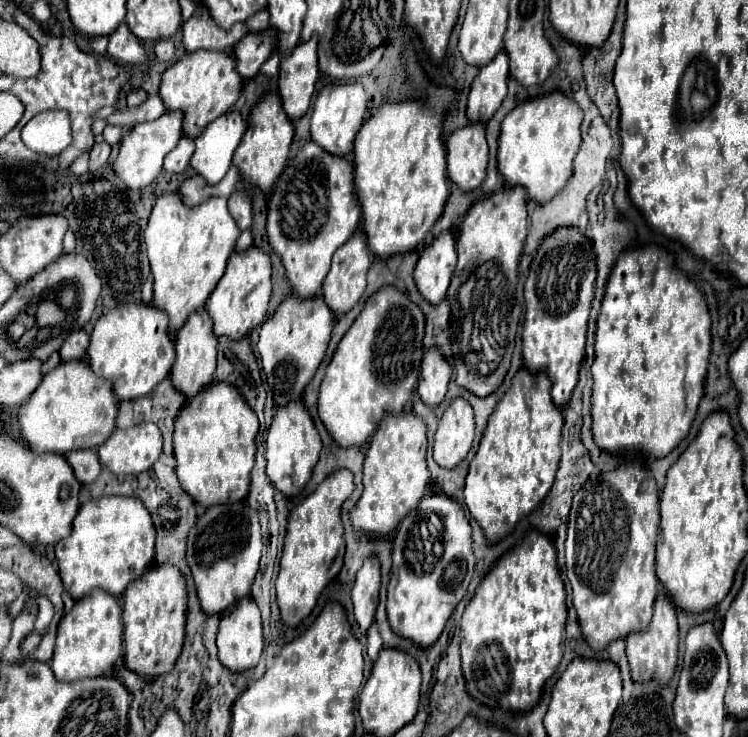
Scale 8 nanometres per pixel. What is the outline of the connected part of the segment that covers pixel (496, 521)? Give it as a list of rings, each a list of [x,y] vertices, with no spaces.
[[[521,367],[489,417],[465,481],[465,505],[489,543],[511,533],[515,523],[541,505],[549,493],[561,459],[561,427],[563,415],[551,401],[549,377],[545,371],[533,373]]]

